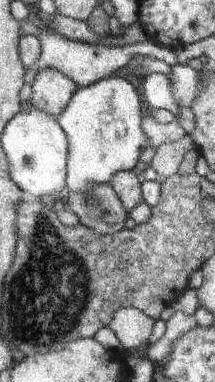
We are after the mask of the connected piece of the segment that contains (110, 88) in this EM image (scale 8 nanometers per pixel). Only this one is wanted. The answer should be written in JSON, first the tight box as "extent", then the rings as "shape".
{"extent":[56,76,145,192],"shape":[[[109,76],[79,88],[56,117],[68,141],[65,187],[71,192],[89,192],[95,184],[107,184],[122,170],[131,170],[141,153],[145,133],[141,129],[143,107],[135,87],[123,76]]]}

